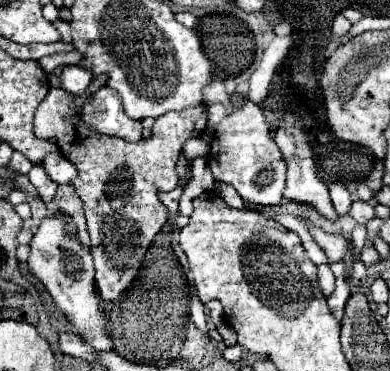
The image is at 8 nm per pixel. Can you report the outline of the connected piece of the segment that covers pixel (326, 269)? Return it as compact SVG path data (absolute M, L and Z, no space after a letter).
M328 264L318 266L318 282L320 282L320 288L324 288L324 296L330 296L330 292L334 290L334 274Z

